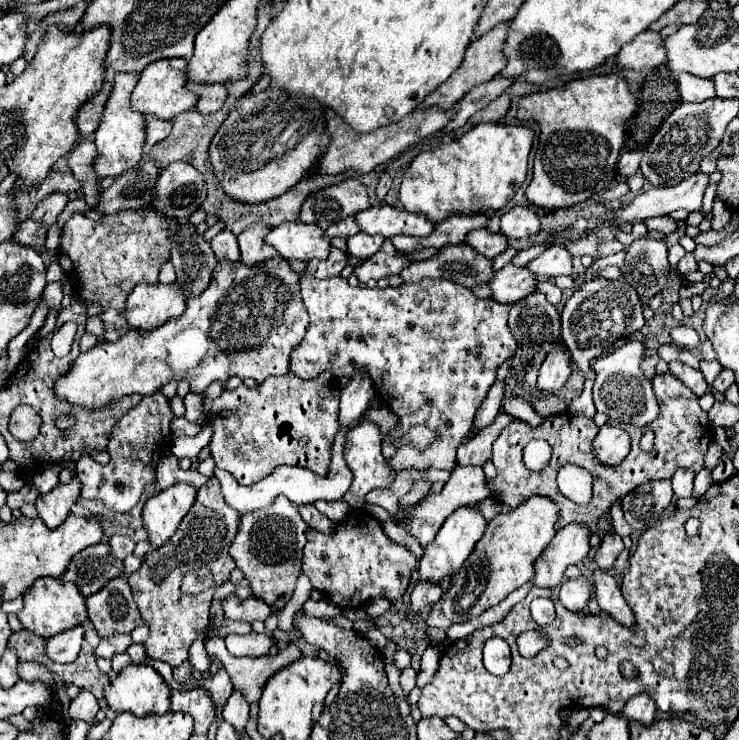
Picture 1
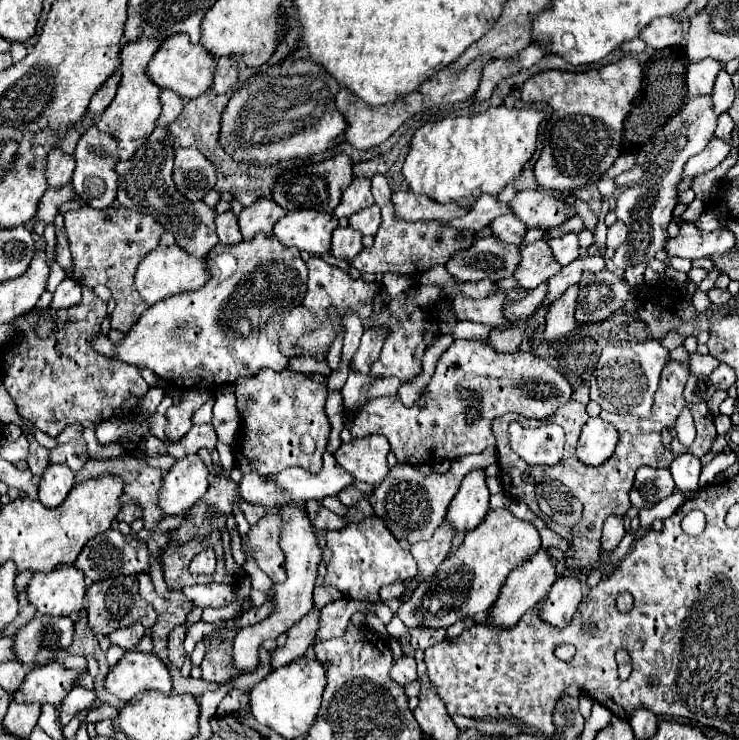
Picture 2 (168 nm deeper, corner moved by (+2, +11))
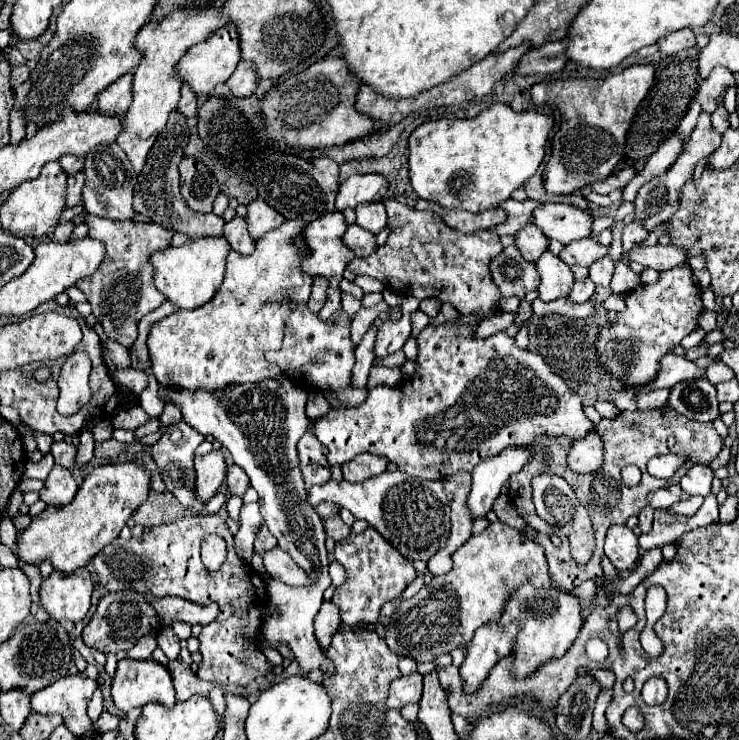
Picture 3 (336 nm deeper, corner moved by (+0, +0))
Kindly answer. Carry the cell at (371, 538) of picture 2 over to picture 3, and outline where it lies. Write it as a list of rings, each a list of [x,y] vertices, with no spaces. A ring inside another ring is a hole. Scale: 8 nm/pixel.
[[[367,527],[361,535],[351,533],[347,539],[337,541],[335,559],[347,571],[347,583],[337,587],[333,595],[333,603],[341,609],[341,621],[345,625],[355,625],[359,621],[375,623],[381,607],[387,601],[395,601],[401,597],[405,587],[417,577],[415,567],[409,559],[403,559],[391,543],[387,543],[373,527]]]

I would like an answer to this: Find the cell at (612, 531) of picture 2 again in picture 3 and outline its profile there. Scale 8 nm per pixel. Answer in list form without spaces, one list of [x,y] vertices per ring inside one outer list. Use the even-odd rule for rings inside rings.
[[[613,525],[607,531],[605,539],[605,555],[611,559],[611,563],[619,569],[633,569],[639,559],[639,543],[637,535],[625,527],[625,525]]]

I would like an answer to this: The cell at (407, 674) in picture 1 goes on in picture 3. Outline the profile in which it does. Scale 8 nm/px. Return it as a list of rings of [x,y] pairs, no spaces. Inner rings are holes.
[[[419,673],[395,679],[389,689],[387,709],[403,709],[409,703],[419,703],[421,687],[423,687],[423,677]]]

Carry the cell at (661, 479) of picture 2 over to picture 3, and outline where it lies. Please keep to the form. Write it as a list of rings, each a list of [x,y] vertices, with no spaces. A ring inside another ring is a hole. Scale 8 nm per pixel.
[[[669,485],[669,487],[657,489],[649,495],[649,505],[655,509],[667,509],[673,503],[681,501],[681,493],[683,493],[683,489],[679,485]]]

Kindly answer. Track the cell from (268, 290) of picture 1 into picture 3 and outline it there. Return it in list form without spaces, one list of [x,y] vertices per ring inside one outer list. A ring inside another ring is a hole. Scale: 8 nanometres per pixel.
[[[289,219],[279,229],[265,233],[251,255],[239,255],[231,251],[227,255],[227,269],[225,281],[217,295],[191,311],[173,313],[151,327],[149,333],[149,357],[151,357],[151,371],[163,387],[179,387],[179,389],[205,389],[215,391],[223,389],[233,383],[259,383],[267,377],[279,377],[281,371],[277,365],[269,363],[263,355],[265,351],[275,351],[281,347],[285,319],[293,311],[291,307],[303,305],[309,301],[313,279],[303,273],[301,261],[303,251],[295,247],[295,235],[303,233],[307,221],[303,219]]]

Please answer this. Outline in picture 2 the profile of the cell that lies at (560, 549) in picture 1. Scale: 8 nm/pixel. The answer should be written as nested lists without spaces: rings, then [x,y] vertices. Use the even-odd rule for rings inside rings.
[[[541,548],[541,552],[535,552],[535,556],[529,556],[529,560],[525,560],[525,564],[517,566],[517,568],[509,574],[509,578],[507,578],[507,582],[505,582],[505,586],[503,586],[499,598],[497,598],[497,602],[495,602],[493,608],[489,610],[487,624],[511,628],[511,626],[517,624],[517,620],[519,620],[529,608],[533,608],[537,602],[545,600],[549,588],[551,588],[551,586],[555,584],[555,580],[557,580],[557,572],[555,572],[553,560],[555,560],[555,558],[551,558],[549,550],[547,550],[547,548]]]

